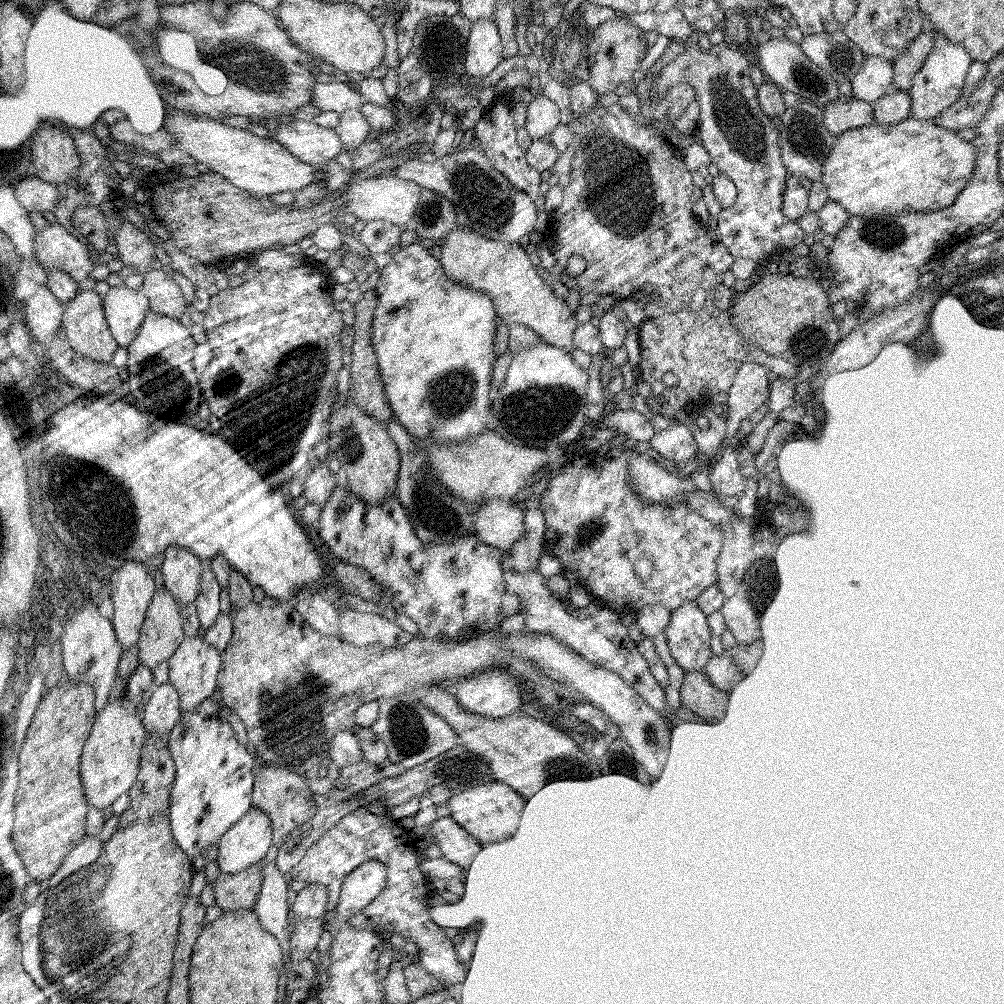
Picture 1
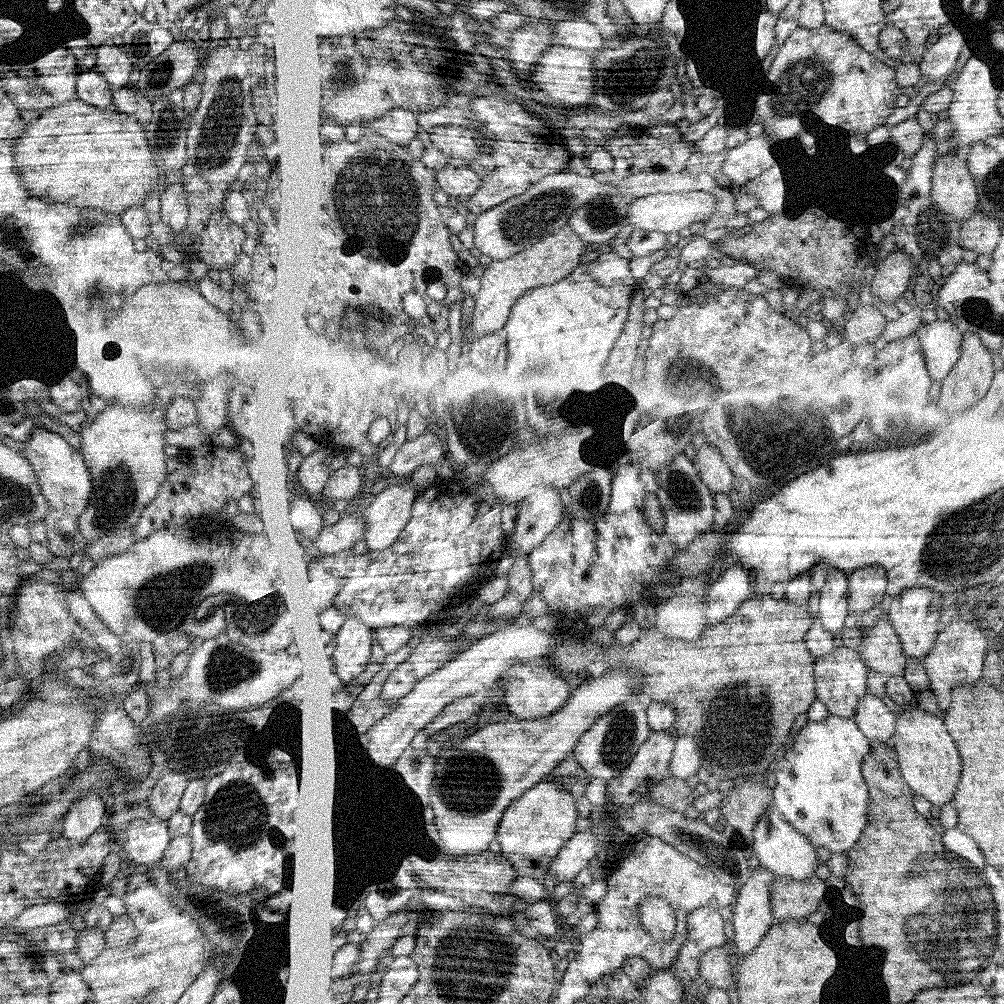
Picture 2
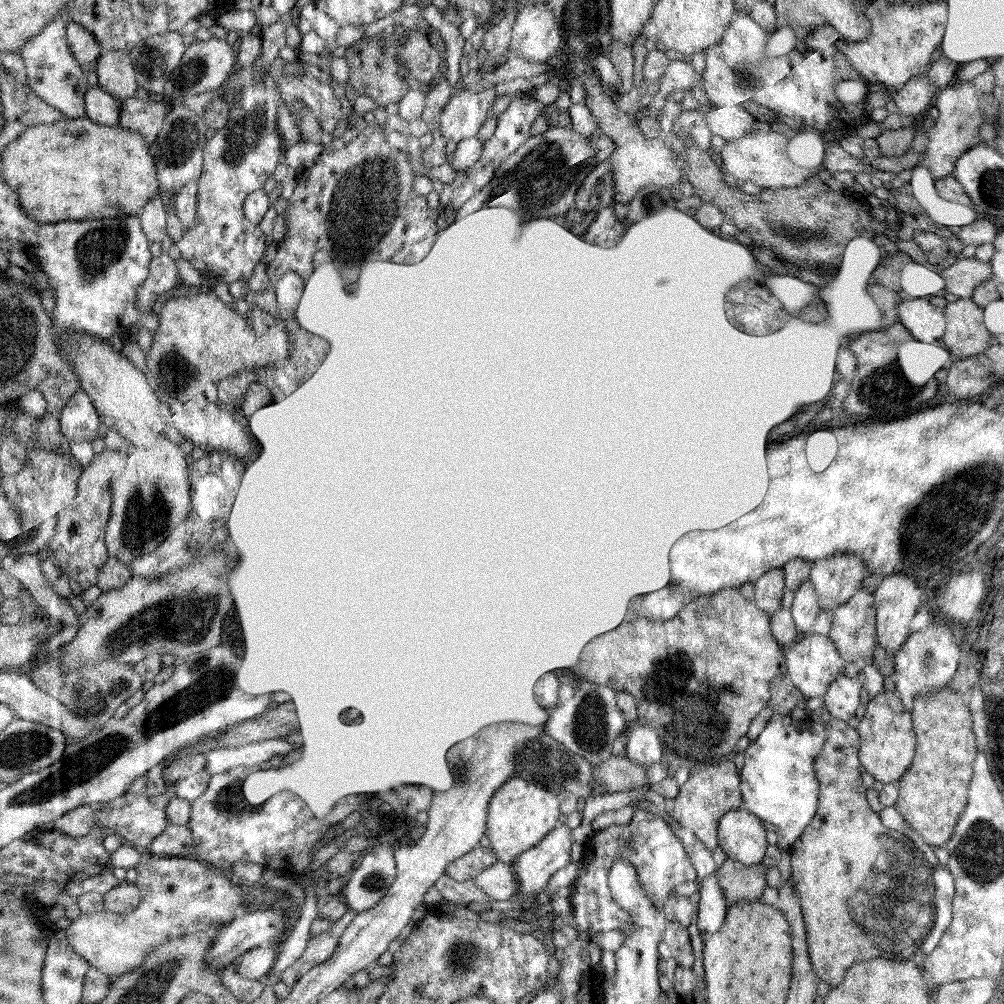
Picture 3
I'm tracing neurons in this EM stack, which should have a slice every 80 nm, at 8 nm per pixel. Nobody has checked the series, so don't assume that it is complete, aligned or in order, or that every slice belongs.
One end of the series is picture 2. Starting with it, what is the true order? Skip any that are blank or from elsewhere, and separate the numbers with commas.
2, 1, 3

